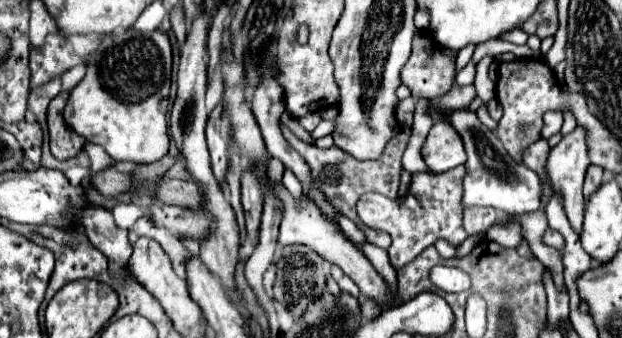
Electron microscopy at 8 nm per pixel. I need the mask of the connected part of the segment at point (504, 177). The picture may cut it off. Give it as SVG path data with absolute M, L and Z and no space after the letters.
M434 98L430 116L448 122L460 134L460 138L464 142L464 148L468 154L468 160L464 164L466 166L464 198L462 198L464 208L468 208L468 206L494 206L500 212L512 214L512 216L520 216L520 214L534 212L536 208L540 208L540 194L542 194L540 178L530 168L514 162L512 156L506 152L506 148L500 144L500 140L494 136L494 132L490 132L472 110L460 108L460 110L448 112L448 114L440 114L438 112L438 98Z

